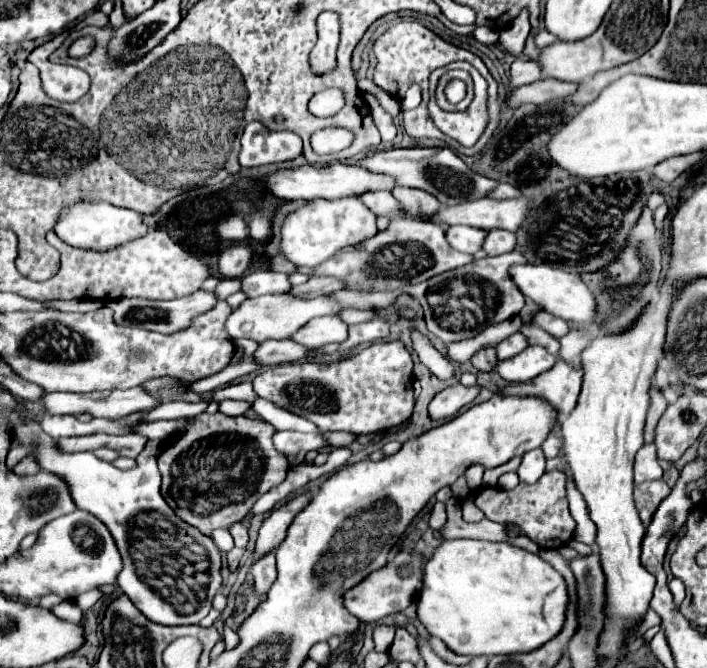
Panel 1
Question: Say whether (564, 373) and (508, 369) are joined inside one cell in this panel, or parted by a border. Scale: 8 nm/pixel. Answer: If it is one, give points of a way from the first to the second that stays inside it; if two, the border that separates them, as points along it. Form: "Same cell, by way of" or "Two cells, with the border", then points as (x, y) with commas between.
Two cells, with the border (509, 383), (519, 384), (532, 381), (533, 379), (539, 377), (540, 374), (546, 372), (546, 370), (551, 370), (556, 365), (557, 361)

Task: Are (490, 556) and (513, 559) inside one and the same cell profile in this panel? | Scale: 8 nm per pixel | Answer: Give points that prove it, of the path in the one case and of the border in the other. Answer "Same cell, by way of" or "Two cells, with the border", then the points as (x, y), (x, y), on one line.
Same cell, by way of (500, 565)

